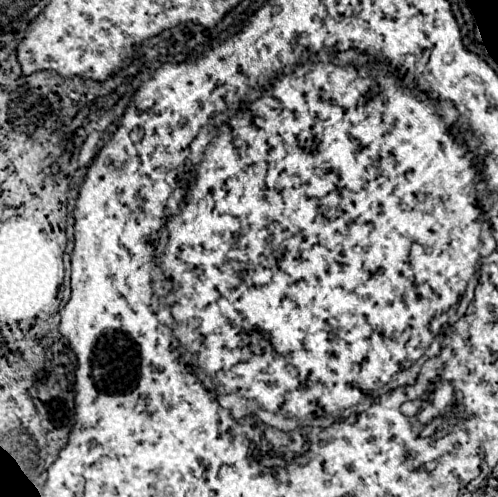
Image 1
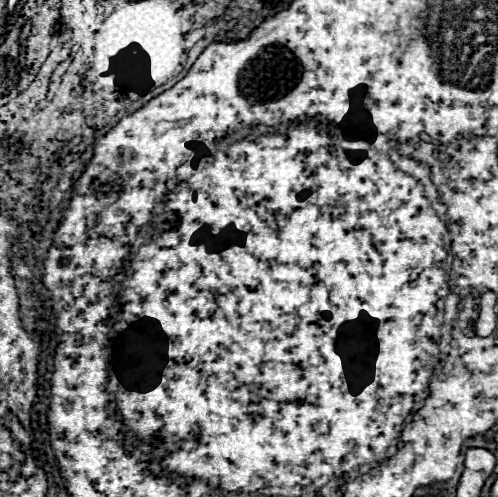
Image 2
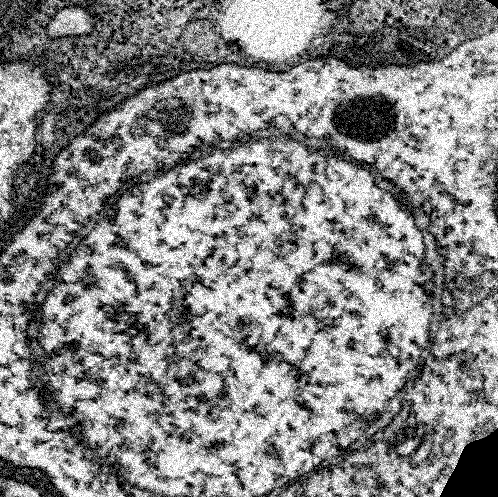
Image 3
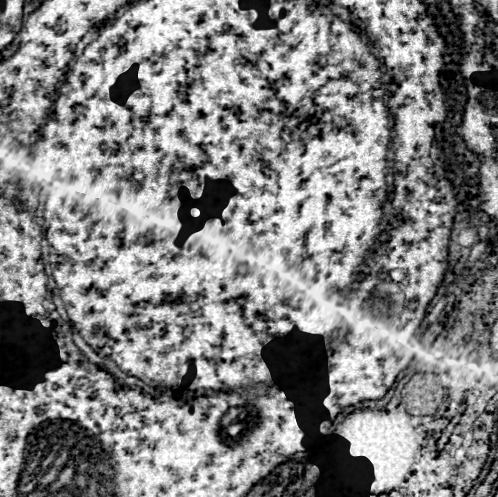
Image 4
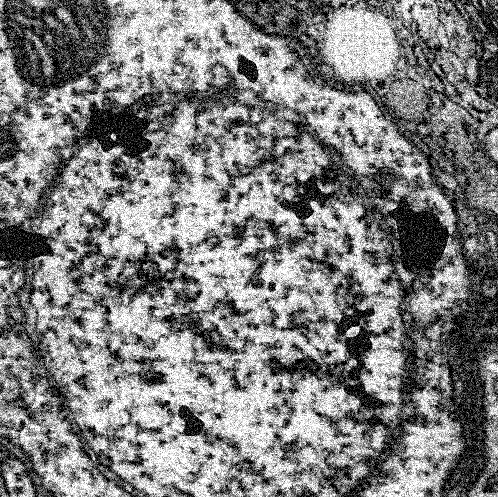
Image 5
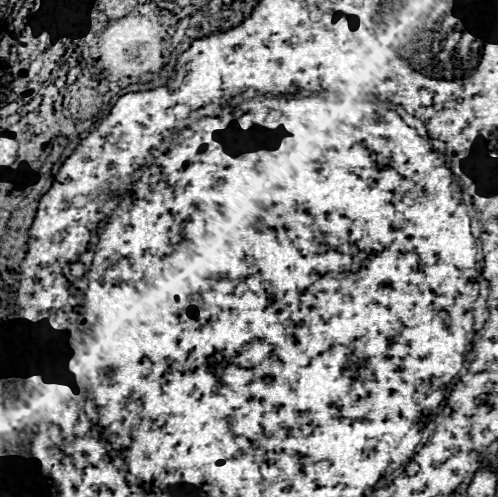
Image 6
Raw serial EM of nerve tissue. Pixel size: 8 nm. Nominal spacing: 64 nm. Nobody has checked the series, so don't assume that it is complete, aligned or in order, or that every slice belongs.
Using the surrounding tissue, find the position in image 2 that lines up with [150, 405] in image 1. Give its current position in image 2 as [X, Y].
[322, 79]

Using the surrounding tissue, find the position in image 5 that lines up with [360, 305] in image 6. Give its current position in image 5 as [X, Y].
[142, 310]

